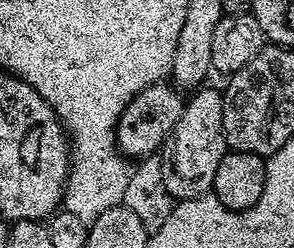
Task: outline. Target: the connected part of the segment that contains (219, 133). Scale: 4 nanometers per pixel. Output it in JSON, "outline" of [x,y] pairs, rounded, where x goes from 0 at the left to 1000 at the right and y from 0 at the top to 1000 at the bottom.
{"outline":[[[670,355],[629,403],[619,464],[551,589],[551,722],[565,738],[565,770],[592,802],[673,794],[711,774],[728,702],[741,694],[741,657],[755,657],[769,613],[755,512],[762,383],[745,355],[707,355]]]}

